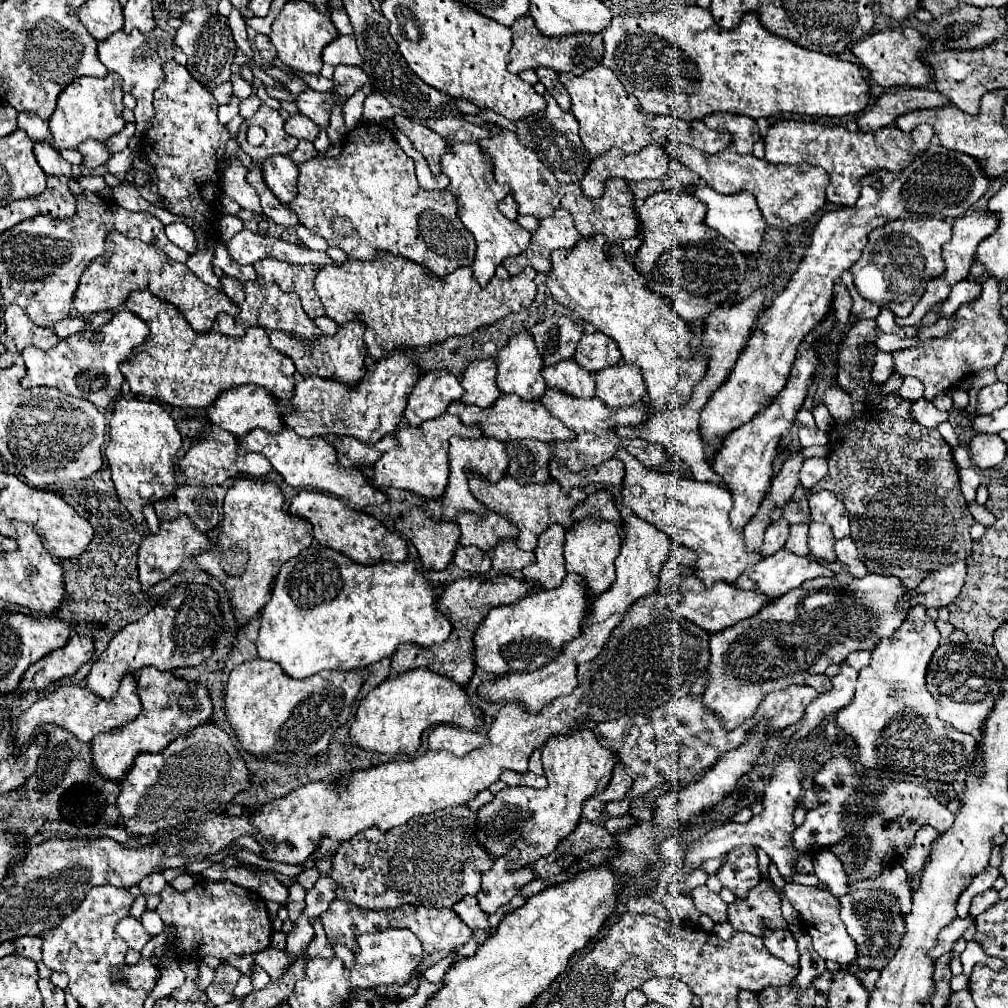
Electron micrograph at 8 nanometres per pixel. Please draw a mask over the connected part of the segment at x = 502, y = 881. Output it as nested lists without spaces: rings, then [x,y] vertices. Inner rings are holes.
[[[513,846],[493,864],[491,870],[487,870],[483,874],[483,882],[481,882],[481,890],[477,892],[477,900],[479,906],[483,908],[483,912],[493,914],[499,906],[507,904],[521,886],[525,886],[527,882],[533,880],[533,870],[531,866],[523,866],[517,868],[515,872],[509,870],[509,862],[519,858],[519,850],[515,850]]]

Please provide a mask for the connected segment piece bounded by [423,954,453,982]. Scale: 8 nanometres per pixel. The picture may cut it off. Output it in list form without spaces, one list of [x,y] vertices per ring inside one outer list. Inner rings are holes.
[[[451,954],[449,958],[443,958],[443,962],[439,962],[439,964],[431,966],[431,968],[427,968],[427,970],[423,972],[423,978],[429,980],[429,982],[441,982],[445,970],[451,966],[451,960],[453,960],[453,954]]]

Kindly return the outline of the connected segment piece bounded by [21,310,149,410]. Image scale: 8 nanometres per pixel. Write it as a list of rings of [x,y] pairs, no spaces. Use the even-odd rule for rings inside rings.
[[[119,310],[111,316],[107,324],[103,324],[95,336],[89,336],[87,332],[69,336],[61,340],[51,350],[41,350],[37,346],[27,346],[23,350],[23,360],[27,366],[27,374],[21,380],[21,386],[55,386],[65,394],[71,394],[75,398],[89,400],[99,410],[107,410],[111,402],[119,396],[123,374],[119,370],[119,364],[133,356],[135,348],[139,348],[149,334],[147,324],[135,316],[129,310]]]

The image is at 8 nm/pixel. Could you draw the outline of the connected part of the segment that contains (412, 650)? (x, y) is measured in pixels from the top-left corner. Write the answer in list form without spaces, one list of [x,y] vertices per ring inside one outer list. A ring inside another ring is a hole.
[[[509,574],[495,576],[495,578],[489,578],[489,580],[473,576],[473,578],[461,578],[461,580],[455,580],[455,582],[447,584],[445,590],[439,596],[439,608],[445,614],[449,614],[449,618],[453,622],[451,636],[443,644],[433,644],[433,646],[427,646],[427,648],[419,648],[419,646],[413,646],[413,644],[403,644],[399,650],[395,650],[395,656],[391,658],[391,672],[399,674],[399,672],[407,672],[407,670],[425,666],[425,668],[431,668],[437,674],[453,678],[461,686],[467,686],[467,682],[471,680],[471,676],[475,672],[473,636],[475,636],[479,624],[487,618],[491,608],[503,606],[503,604],[513,604],[513,602],[521,600],[523,596],[527,596],[535,590],[537,590],[535,582],[517,580]]]

